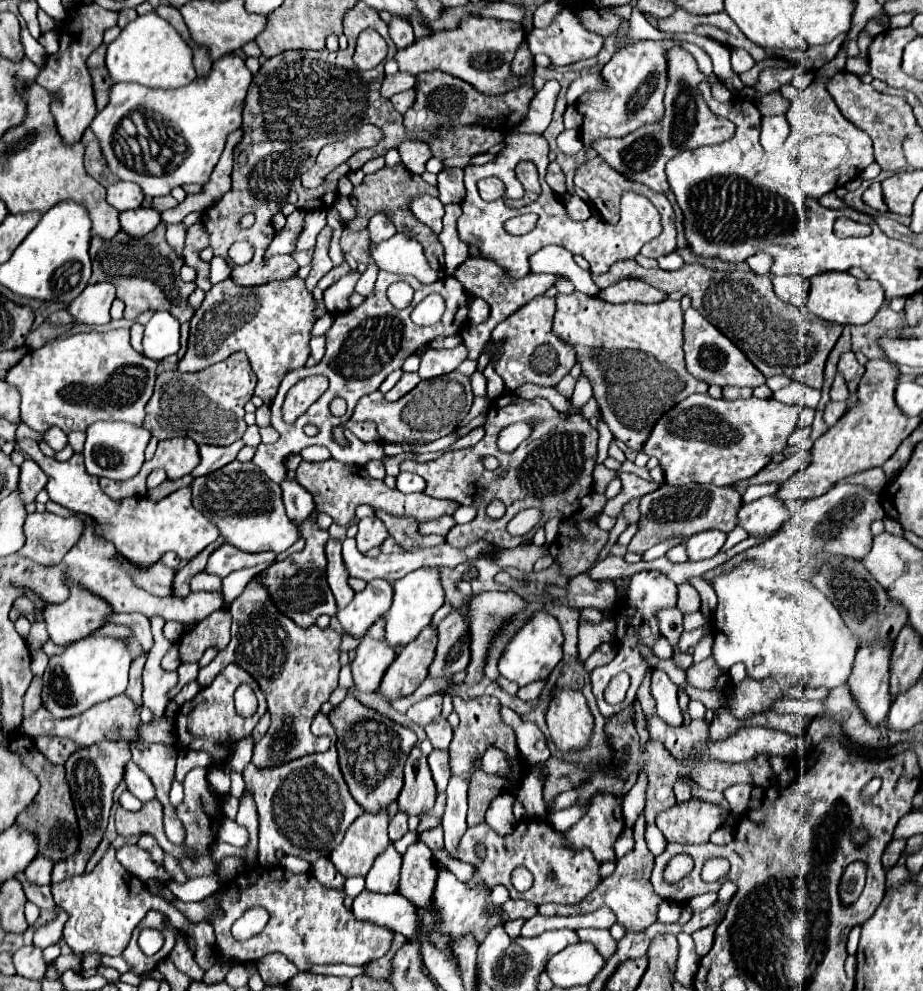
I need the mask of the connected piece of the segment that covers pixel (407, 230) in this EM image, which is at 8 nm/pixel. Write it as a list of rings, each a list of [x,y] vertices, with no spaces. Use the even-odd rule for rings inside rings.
[[[385,166],[383,170],[365,176],[365,180],[363,180],[359,186],[353,188],[349,200],[351,200],[351,204],[353,204],[353,208],[355,208],[357,214],[355,214],[353,220],[345,222],[345,228],[351,230],[351,232],[361,232],[361,230],[367,228],[369,220],[371,220],[375,214],[383,212],[383,214],[387,214],[389,220],[395,224],[397,232],[401,230],[403,234],[409,234],[411,238],[415,238],[415,240],[423,246],[425,256],[427,256],[427,262],[429,262],[429,266],[431,266],[433,270],[443,270],[445,260],[443,260],[443,246],[441,246],[441,242],[439,242],[437,236],[435,236],[423,222],[419,222],[419,220],[411,214],[411,210],[409,210],[411,200],[413,200],[415,196],[421,196],[421,194],[437,196],[437,188],[425,184],[425,182],[421,180],[421,176],[409,172],[405,166],[397,166],[397,168],[387,168],[387,166]]]

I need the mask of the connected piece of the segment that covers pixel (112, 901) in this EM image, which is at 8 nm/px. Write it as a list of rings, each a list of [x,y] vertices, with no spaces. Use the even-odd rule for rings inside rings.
[[[109,846],[107,854],[93,868],[93,872],[79,874],[79,876],[73,876],[73,878],[67,878],[55,884],[53,896],[55,896],[55,902],[59,902],[61,910],[69,912],[69,920],[65,922],[65,928],[63,928],[63,938],[69,944],[69,948],[77,954],[79,952],[101,952],[107,956],[121,956],[131,940],[133,928],[143,920],[147,910],[153,908],[153,910],[167,914],[167,918],[171,920],[175,928],[185,930],[191,936],[195,944],[195,950],[193,950],[195,962],[203,970],[209,970],[215,964],[213,924],[207,920],[193,924],[173,904],[167,904],[161,896],[153,896],[139,878],[135,878],[131,872],[127,872],[117,862],[113,846]]]

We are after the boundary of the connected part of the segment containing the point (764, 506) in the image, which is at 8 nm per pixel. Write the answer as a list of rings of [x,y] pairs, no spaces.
[[[763,496],[755,502],[743,504],[739,510],[739,524],[749,536],[761,538],[765,534],[777,532],[783,522],[787,522],[789,512],[785,504],[773,496]]]

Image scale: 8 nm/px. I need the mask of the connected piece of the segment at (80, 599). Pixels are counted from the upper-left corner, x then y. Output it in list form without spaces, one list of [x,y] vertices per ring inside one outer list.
[[[71,584],[71,596],[57,606],[45,608],[43,618],[49,638],[55,644],[71,644],[99,628],[103,616],[109,612],[111,608],[107,608],[107,602]]]

